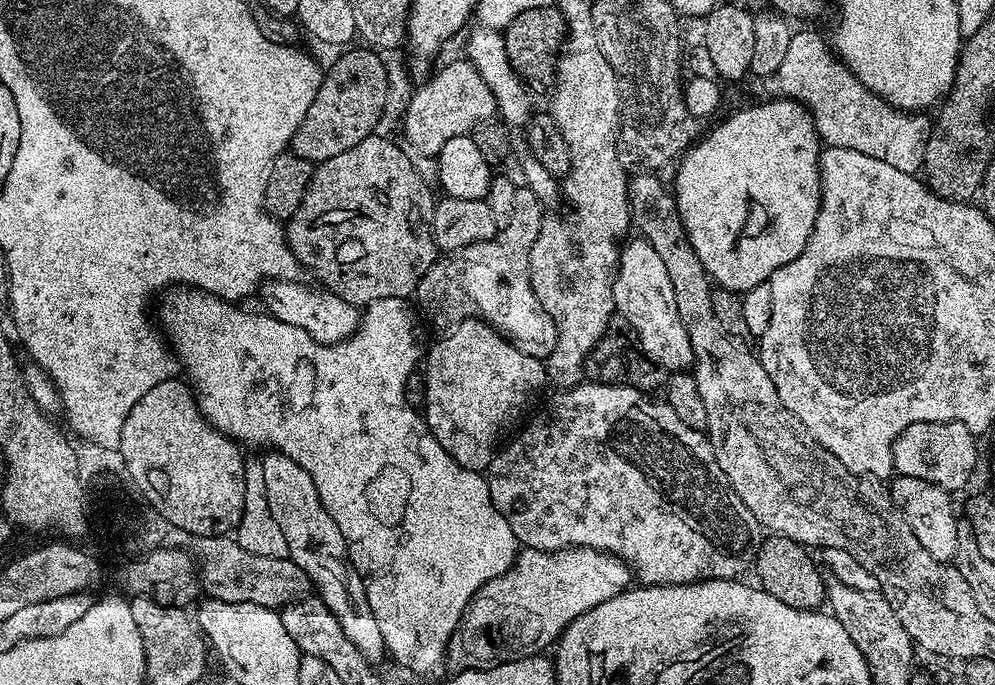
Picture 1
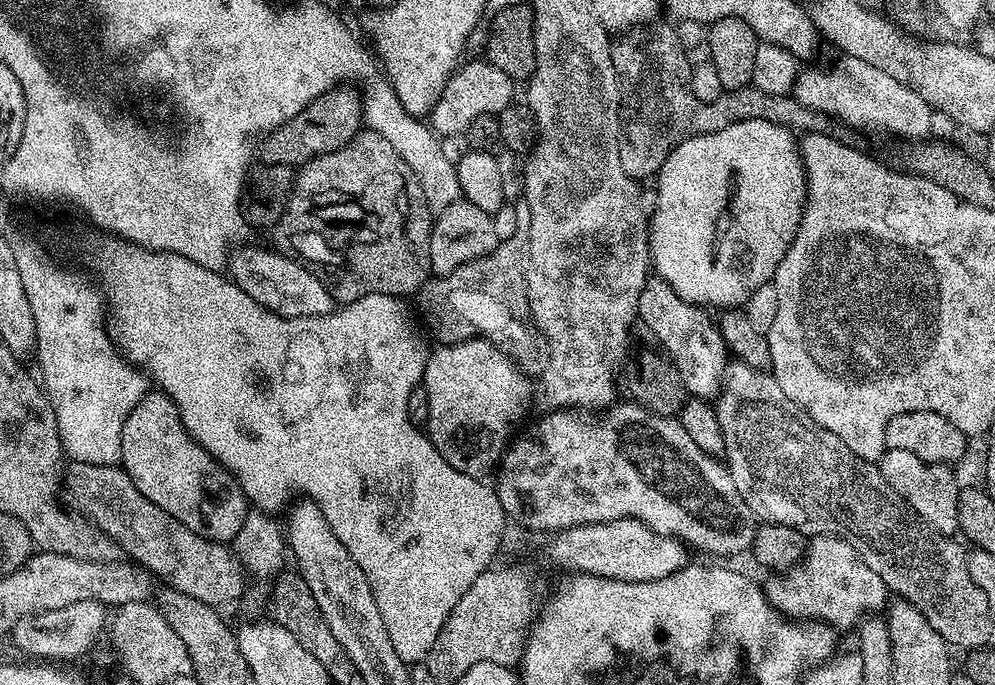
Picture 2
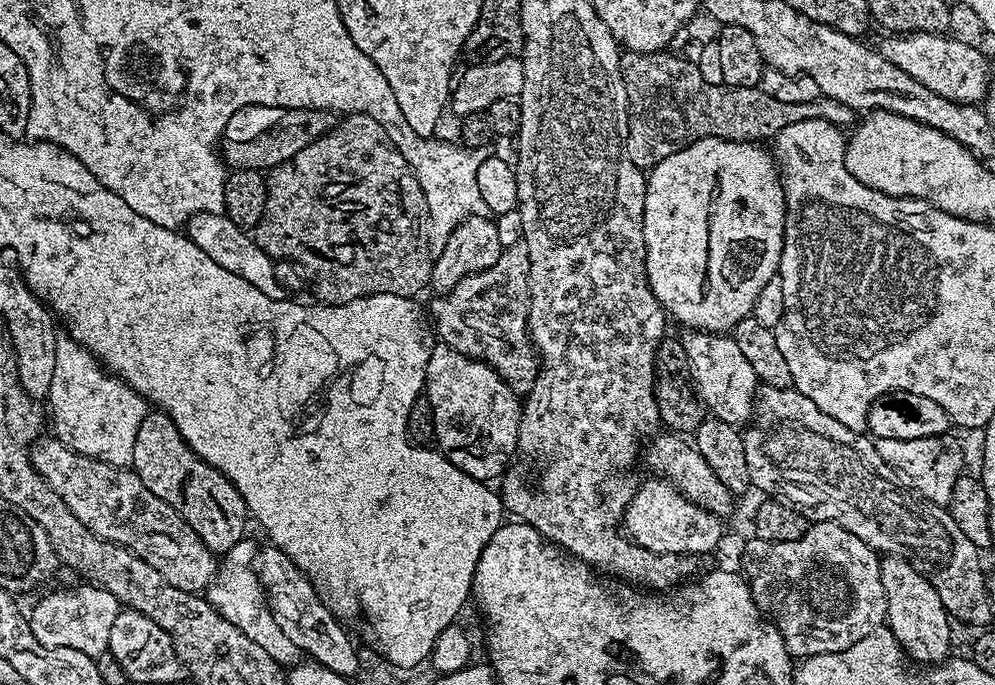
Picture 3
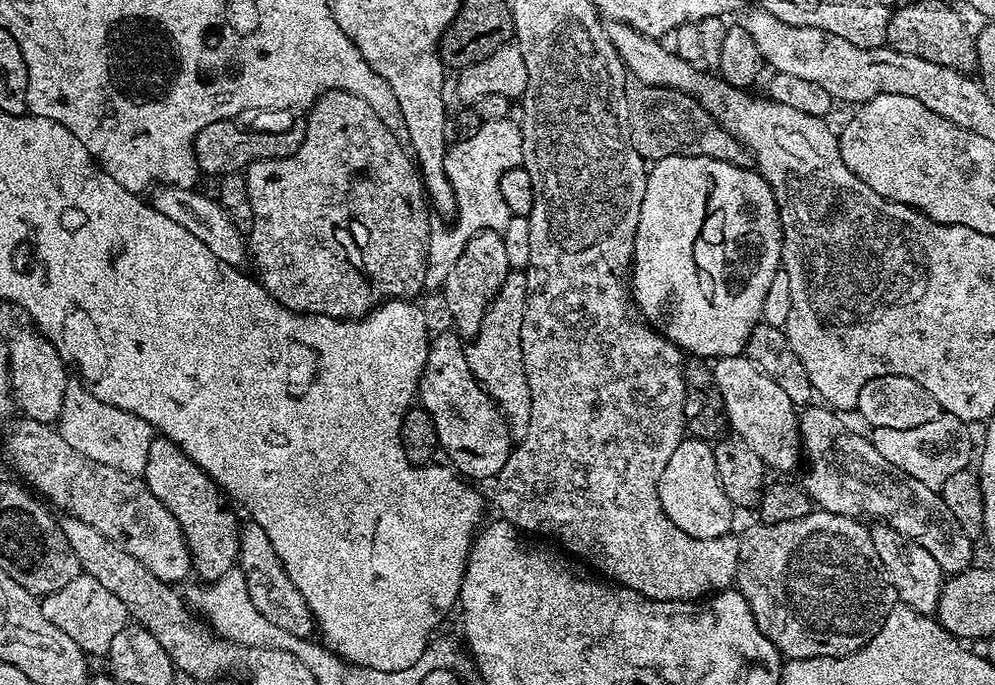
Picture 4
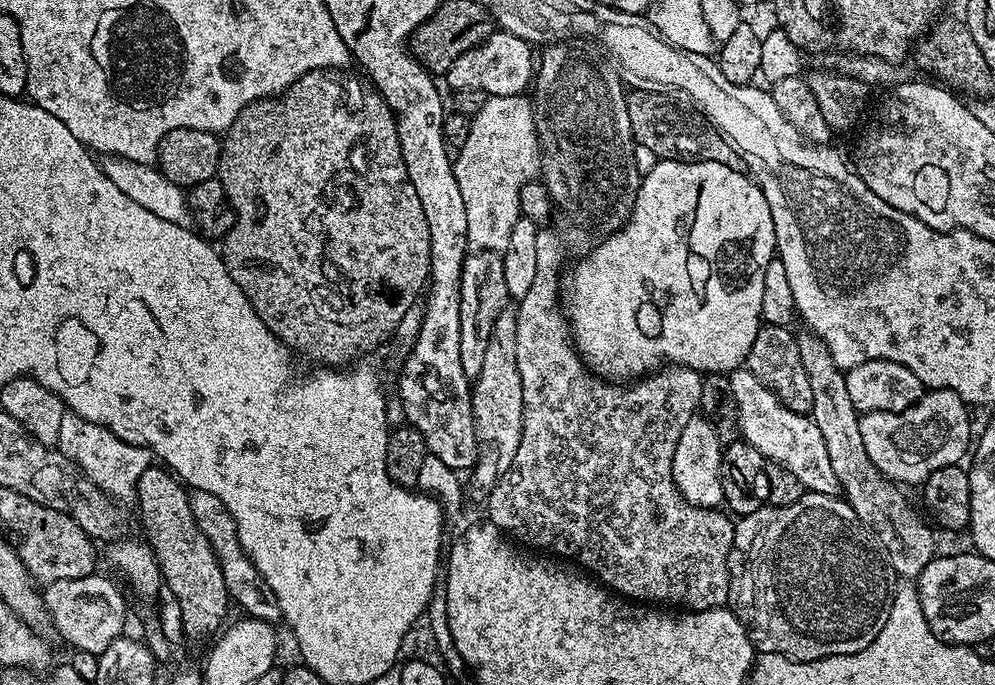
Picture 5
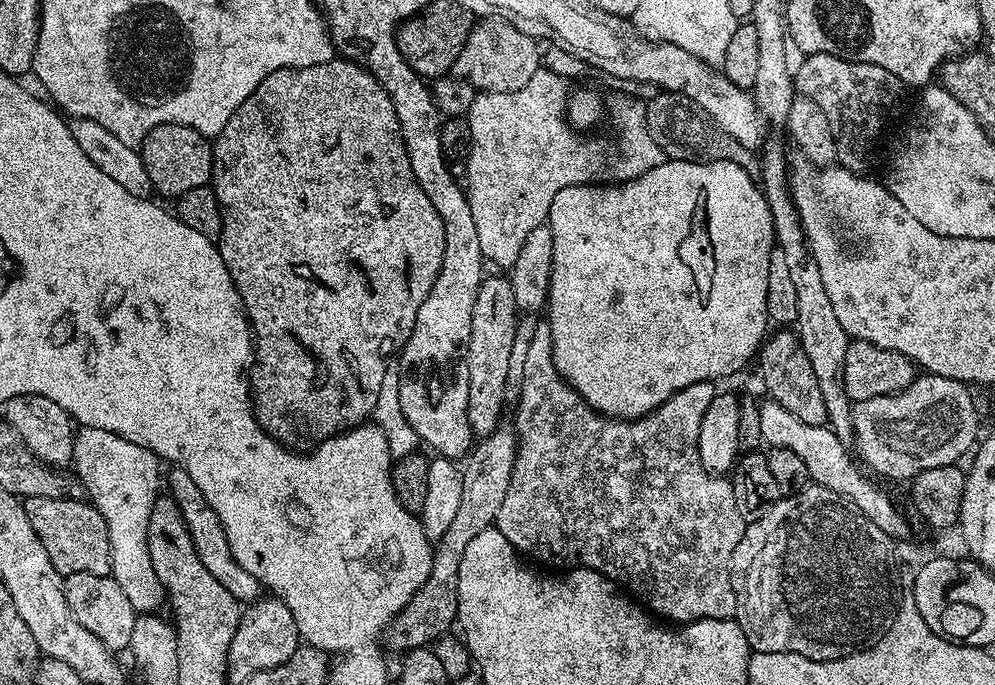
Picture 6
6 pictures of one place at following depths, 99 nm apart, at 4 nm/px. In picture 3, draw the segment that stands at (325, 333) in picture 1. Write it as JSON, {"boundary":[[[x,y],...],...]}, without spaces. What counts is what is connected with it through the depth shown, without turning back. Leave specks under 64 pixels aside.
{"boundary":[[[219,212],[194,214],[188,219],[186,235],[199,248],[206,250],[206,254],[210,254],[210,258],[214,258],[214,262],[218,262],[218,266],[230,270],[230,274],[238,274],[238,278],[246,278],[246,282],[250,282],[250,286],[258,286],[258,290],[262,290],[262,294],[268,294],[270,298],[285,299],[284,284],[280,281],[279,274],[276,273],[277,261],[273,260],[271,256],[267,256],[245,229],[234,226],[234,222],[230,222],[228,216]]]}

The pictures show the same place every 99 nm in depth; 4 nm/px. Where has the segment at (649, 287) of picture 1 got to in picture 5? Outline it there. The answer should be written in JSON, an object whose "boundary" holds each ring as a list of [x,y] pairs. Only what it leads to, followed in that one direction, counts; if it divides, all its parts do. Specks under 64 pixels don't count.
{"boundary":[[[747,366],[737,368],[728,381],[734,390],[734,402],[738,402],[740,434],[744,441],[762,453],[765,460],[785,468],[801,489],[837,495],[841,491],[840,482],[830,466],[822,430],[818,430],[811,415],[790,410]]]}

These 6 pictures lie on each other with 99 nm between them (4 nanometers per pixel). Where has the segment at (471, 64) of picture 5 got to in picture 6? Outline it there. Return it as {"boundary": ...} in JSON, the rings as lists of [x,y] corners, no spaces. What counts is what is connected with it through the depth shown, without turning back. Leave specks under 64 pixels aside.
{"boundary":[[[481,19],[473,23],[470,34],[466,38],[466,46],[458,53],[454,62],[451,75],[470,82],[481,93],[497,92],[506,94],[514,90],[522,90],[530,78],[539,68],[541,45],[531,36],[522,34],[514,26],[510,26],[505,20]]]}

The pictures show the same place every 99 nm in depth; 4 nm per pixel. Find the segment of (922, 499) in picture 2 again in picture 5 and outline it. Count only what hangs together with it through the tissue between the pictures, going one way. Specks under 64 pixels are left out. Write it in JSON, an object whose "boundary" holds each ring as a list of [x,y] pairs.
{"boundary":[[[934,388],[925,391],[923,398],[904,412],[863,413],[860,429],[864,449],[879,472],[897,485],[923,485],[930,474],[942,470],[942,466],[960,464],[963,456],[969,455],[974,432],[972,436],[972,420],[968,412],[969,405],[958,398],[958,394],[945,388]]]}

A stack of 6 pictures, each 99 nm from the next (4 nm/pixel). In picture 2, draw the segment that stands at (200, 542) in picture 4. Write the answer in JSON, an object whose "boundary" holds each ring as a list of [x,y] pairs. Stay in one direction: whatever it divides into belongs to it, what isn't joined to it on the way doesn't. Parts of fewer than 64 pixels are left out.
{"boundary":[[[149,390],[130,410],[130,418],[126,418],[126,426],[122,426],[122,450],[119,463],[122,465],[129,478],[166,514],[178,518],[194,534],[207,540],[231,542],[242,530],[242,522],[249,514],[250,501],[240,488],[239,482],[221,466],[214,457],[191,434],[180,417],[178,406],[172,399],[159,390]]]}

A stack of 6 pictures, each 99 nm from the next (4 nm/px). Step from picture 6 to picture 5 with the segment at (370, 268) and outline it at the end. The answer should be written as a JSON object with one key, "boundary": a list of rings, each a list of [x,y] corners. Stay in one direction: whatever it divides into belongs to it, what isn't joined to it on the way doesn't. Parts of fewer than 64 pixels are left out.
{"boundary":[[[340,70],[308,72],[294,81],[279,98],[271,102],[257,102],[245,108],[226,130],[218,169],[218,178],[226,190],[233,212],[236,213],[232,229],[222,240],[222,255],[230,270],[230,278],[234,278],[238,286],[242,286],[242,294],[250,298],[262,322],[270,326],[272,333],[287,348],[291,348],[293,353],[301,357],[304,355],[312,360],[321,360],[324,363],[321,365],[324,366],[347,365],[363,357],[360,356],[363,352],[378,347],[384,339],[387,341],[402,318],[406,317],[406,310],[421,299],[432,270],[430,226],[426,226],[426,210],[422,210],[422,202],[418,202],[418,190],[410,182],[406,162],[402,158],[396,117],[392,115],[384,97],[367,79],[359,80],[356,76],[344,75],[348,74]]]}

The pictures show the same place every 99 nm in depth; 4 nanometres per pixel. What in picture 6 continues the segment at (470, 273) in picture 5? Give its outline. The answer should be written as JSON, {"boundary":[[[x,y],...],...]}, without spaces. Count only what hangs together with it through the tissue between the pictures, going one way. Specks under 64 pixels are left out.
{"boundary":[[[485,275],[474,298],[470,318],[470,338],[464,354],[468,367],[468,422],[477,437],[488,436],[501,421],[500,406],[504,402],[504,387],[508,384],[508,371],[513,371],[512,347],[516,344],[516,316],[514,290],[510,290],[507,275]]]}

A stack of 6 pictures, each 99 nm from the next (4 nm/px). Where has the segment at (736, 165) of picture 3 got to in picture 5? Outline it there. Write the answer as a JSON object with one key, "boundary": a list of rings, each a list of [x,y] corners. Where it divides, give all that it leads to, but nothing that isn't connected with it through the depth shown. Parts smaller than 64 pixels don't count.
{"boundary":[[[657,159],[655,166],[643,173],[638,198],[627,224],[593,248],[596,249],[585,260],[577,262],[572,277],[566,280],[566,312],[570,317],[574,347],[589,372],[609,382],[632,382],[657,371],[663,364],[692,368],[701,374],[731,374],[747,361],[750,346],[754,346],[754,338],[762,327],[762,289],[766,286],[766,266],[770,266],[777,255],[774,218],[770,218],[770,206],[751,175],[722,166],[722,162]]]}

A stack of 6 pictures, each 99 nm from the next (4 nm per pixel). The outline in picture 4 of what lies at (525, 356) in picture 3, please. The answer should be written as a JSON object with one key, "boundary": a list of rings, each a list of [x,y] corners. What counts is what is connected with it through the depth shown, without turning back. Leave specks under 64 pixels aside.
{"boundary":[[[520,270],[509,271],[506,282],[502,282],[498,294],[490,302],[482,318],[482,326],[478,334],[471,337],[470,343],[464,350],[464,357],[474,378],[496,403],[501,416],[506,418],[509,433],[516,438],[524,436],[526,426],[530,426],[530,386],[524,369],[520,341],[520,327],[526,310],[527,297],[527,275]]]}

